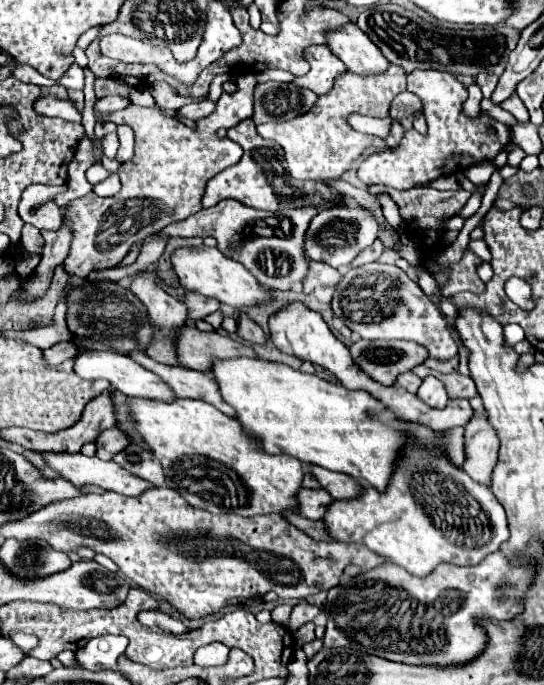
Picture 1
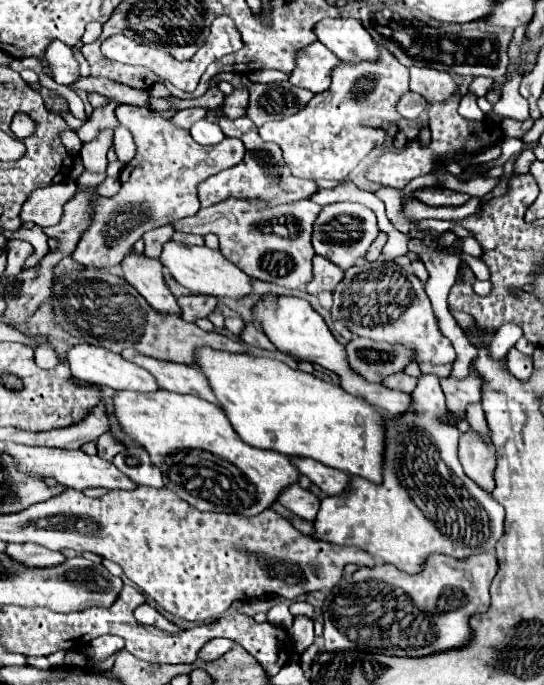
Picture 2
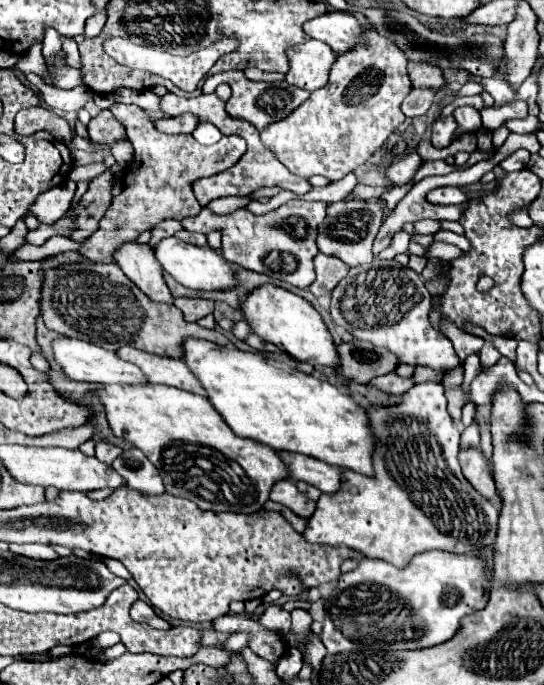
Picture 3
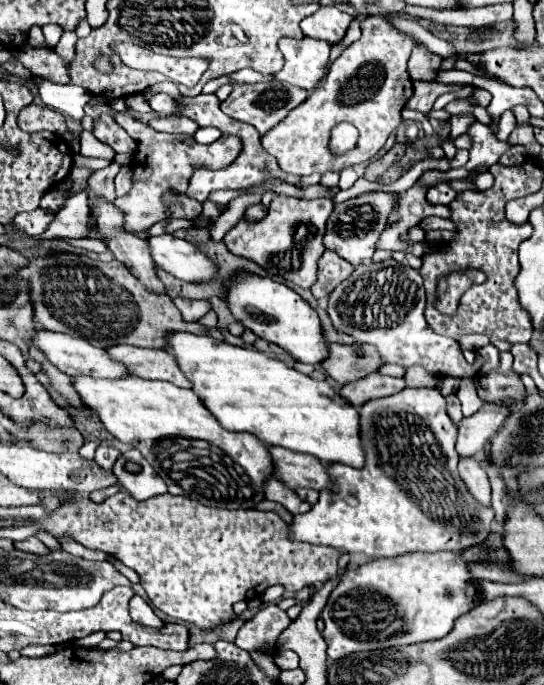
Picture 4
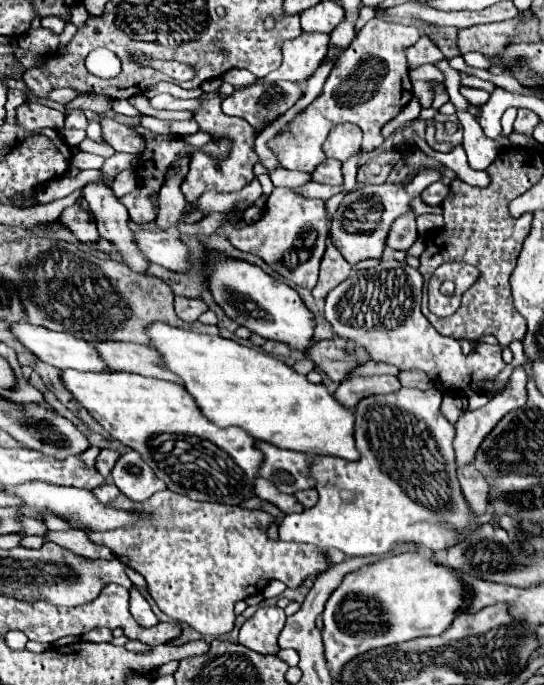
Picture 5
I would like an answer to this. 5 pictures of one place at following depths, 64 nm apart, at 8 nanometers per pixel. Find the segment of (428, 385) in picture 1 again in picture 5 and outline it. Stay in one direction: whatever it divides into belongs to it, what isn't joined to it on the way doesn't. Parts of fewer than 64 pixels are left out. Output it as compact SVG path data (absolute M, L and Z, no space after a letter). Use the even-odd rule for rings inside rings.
M400 388L392 394L376 394L360 400L354 412L354 440L356 450L360 452L360 460L350 462L338 456L314 456L312 468L308 470L316 480L318 504L300 514L286 514L278 528L280 540L306 542L324 550L338 548L348 556L380 556L386 554L396 542L416 542L422 548L438 552L460 542L466 536L468 528L474 530L478 524L492 522L492 514L482 514L480 518L472 516L460 492L452 448L454 426L440 414L440 400L442 392L436 388Z

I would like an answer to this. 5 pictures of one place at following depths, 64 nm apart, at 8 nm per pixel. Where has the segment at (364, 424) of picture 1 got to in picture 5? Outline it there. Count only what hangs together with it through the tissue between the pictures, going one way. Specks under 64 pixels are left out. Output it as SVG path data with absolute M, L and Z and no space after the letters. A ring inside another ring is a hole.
M152 322L144 330L150 336L150 346L160 354L164 366L182 378L184 390L192 394L200 412L218 426L238 426L256 440L270 442L278 448L288 448L306 454L332 454L346 460L358 460L354 446L354 414L340 406L322 384L310 384L306 376L294 372L282 360L258 350L242 346L222 336L206 336L190 330L174 328L164 322Z

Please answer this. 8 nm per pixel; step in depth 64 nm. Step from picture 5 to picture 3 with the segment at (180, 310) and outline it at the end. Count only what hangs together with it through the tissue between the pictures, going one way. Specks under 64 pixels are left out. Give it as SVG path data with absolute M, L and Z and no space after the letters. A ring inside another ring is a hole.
M176 298L174 304L182 310L184 320L188 320L188 322L198 322L202 316L206 316L214 310L214 302L202 300L202 298Z

